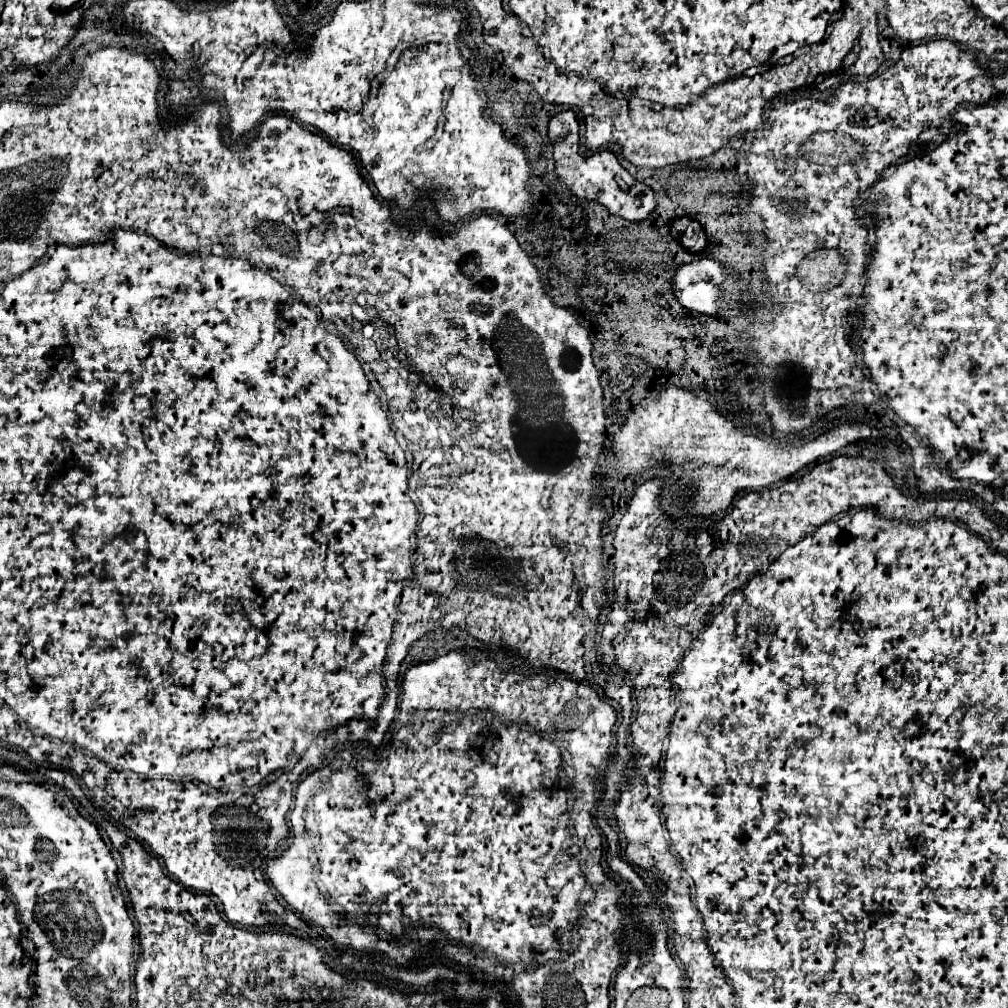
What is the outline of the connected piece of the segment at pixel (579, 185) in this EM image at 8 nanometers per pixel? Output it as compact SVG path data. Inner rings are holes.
M565 110L565 112L555 114L549 120L547 132L549 132L549 140L553 142L553 150L555 150L555 174L577 198L597 202L603 208L607 208L611 214L621 216L625 220L645 220L653 212L655 192L649 186L639 184L617 162L615 154L605 152L605 150L593 152L591 156L589 154L579 154L579 124L577 124L577 118L575 118L573 110ZM617 176L625 178L623 188L617 184Z

